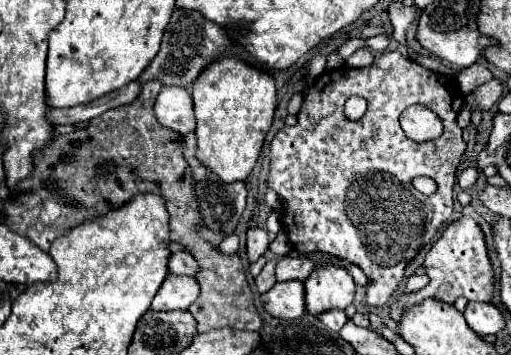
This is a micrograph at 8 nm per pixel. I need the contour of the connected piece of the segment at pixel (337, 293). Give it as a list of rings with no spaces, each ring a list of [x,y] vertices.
[[[316,266],[304,280],[306,312],[320,316],[330,310],[344,310],[354,300],[354,280],[340,266]]]

